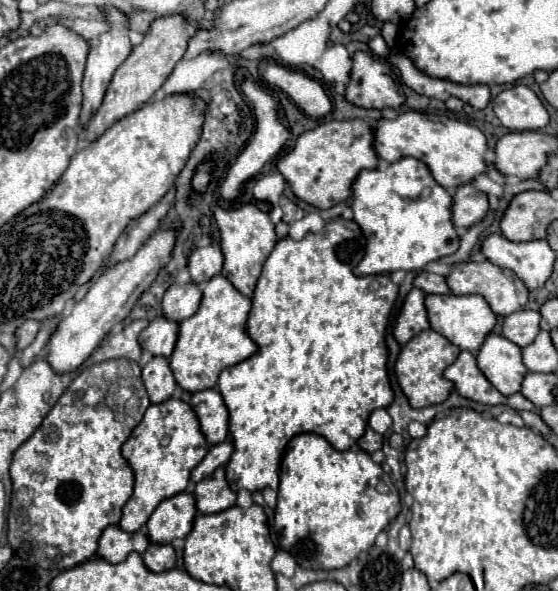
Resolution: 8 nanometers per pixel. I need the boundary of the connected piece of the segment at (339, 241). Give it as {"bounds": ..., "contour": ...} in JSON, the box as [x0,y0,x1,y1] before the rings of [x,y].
{"bounds":[217,219,397,491],"contour":[[[333,219],[329,221],[319,233],[307,233],[301,241],[293,241],[289,237],[281,239],[275,249],[271,251],[271,255],[267,257],[265,265],[263,265],[263,273],[257,281],[255,293],[251,297],[253,305],[247,317],[247,325],[245,331],[247,335],[255,341],[257,345],[257,353],[253,353],[249,359],[221,371],[219,381],[217,381],[217,391],[221,393],[227,411],[229,411],[229,433],[233,437],[233,455],[225,467],[225,477],[227,483],[231,487],[231,491],[263,491],[265,487],[277,489],[279,487],[279,463],[281,463],[281,455],[287,447],[287,443],[299,435],[299,433],[321,433],[323,437],[327,437],[327,441],[331,441],[331,445],[339,451],[345,451],[349,447],[353,447],[357,443],[357,439],[365,433],[367,427],[367,419],[371,415],[371,411],[381,409],[381,407],[389,407],[393,401],[393,391],[389,385],[389,375],[387,375],[387,347],[385,347],[385,329],[389,325],[389,313],[393,309],[393,303],[397,299],[397,285],[387,277],[387,275],[365,275],[365,277],[357,277],[353,275],[351,267],[355,267],[365,255],[365,237],[361,233],[361,229],[357,227],[355,221],[345,221],[343,219]]]}

